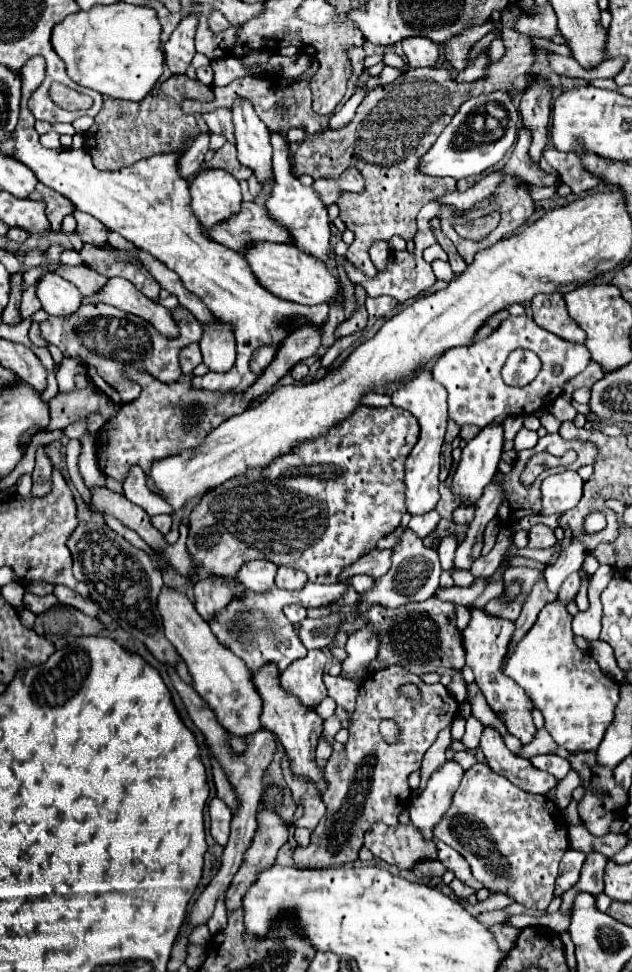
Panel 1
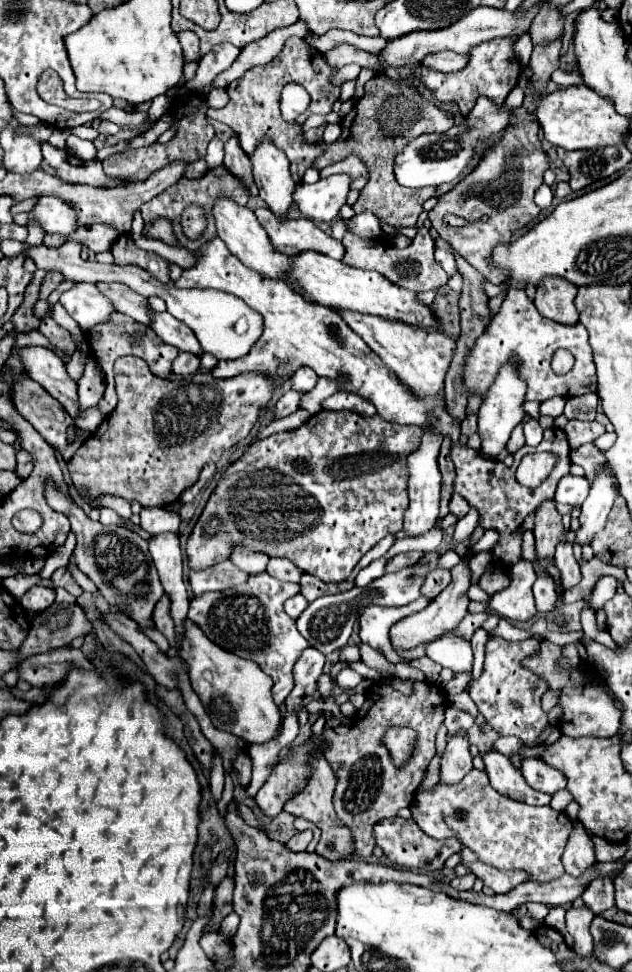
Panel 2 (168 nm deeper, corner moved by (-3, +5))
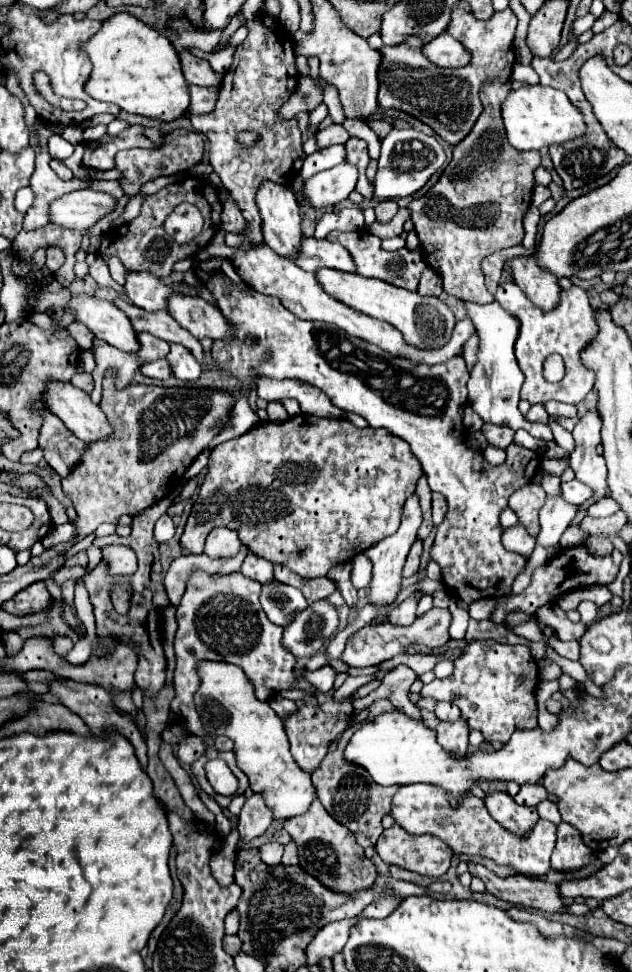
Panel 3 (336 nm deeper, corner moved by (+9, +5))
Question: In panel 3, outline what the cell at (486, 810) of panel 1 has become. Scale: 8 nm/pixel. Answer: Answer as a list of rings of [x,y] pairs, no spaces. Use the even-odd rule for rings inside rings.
[[[425,783],[401,787],[393,801],[389,815],[395,819],[397,825],[401,825],[411,835],[435,835],[443,839],[455,853],[465,855],[481,855],[493,859],[497,865],[511,865],[517,871],[533,873],[533,875],[545,875],[549,871],[549,857],[555,847],[555,833],[557,827],[549,821],[539,819],[537,827],[529,833],[527,839],[517,839],[515,835],[509,835],[487,811],[485,803],[473,795],[469,799],[461,799],[459,807],[449,807],[445,795],[437,791],[437,787],[429,787]]]

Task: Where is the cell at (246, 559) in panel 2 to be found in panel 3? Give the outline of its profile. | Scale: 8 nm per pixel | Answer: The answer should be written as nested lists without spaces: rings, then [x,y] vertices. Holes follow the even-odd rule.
[[[215,527],[205,539],[205,553],[213,559],[217,557],[233,557],[241,547],[241,541],[233,529]]]

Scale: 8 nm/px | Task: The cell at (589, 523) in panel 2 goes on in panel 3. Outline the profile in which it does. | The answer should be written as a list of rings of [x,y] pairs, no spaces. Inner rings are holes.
[[[589,409],[571,431],[575,439],[575,449],[569,455],[569,465],[579,481],[593,487],[593,499],[601,499],[607,489],[605,459],[597,453],[597,445],[601,443],[599,431],[601,417],[597,409]]]

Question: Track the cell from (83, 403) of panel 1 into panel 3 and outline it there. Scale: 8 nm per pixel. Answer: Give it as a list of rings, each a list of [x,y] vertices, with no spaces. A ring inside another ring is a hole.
[[[73,323],[73,325],[67,327],[67,331],[79,341],[81,349],[89,349],[91,343],[93,343],[93,339],[95,339],[95,335],[83,323]]]

